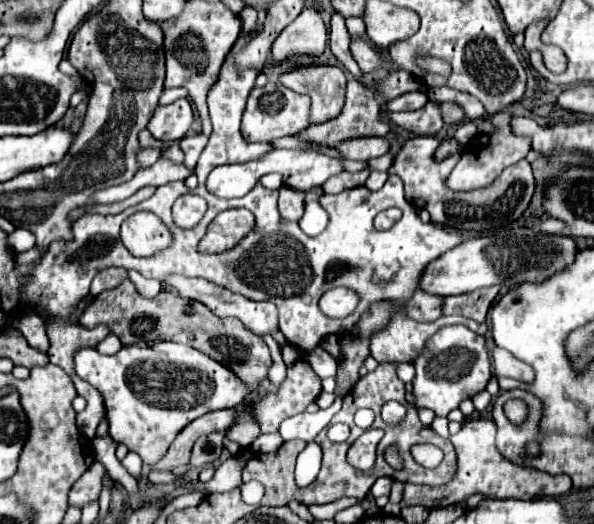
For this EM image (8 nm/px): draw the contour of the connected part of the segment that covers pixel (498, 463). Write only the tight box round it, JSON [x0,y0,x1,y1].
[405,418,573,508]

